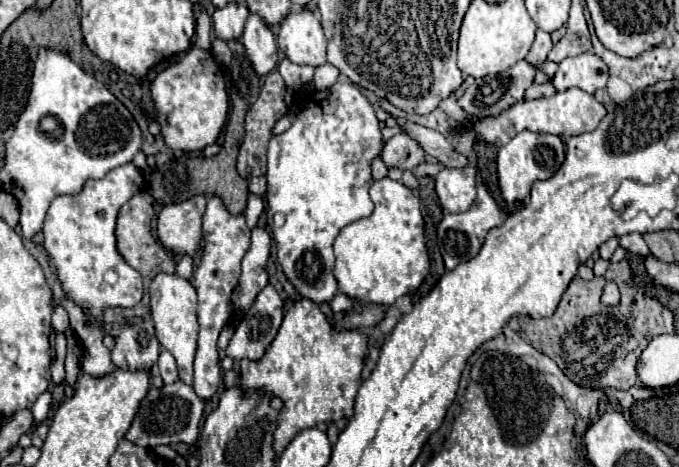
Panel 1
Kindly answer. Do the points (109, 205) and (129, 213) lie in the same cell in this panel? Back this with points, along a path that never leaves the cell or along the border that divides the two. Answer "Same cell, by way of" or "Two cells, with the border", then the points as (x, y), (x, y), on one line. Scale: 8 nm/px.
Two cells, with the border (143, 292), (143, 276), (132, 266), (129, 266), (118, 252), (115, 227), (120, 208), (132, 196), (144, 190)

